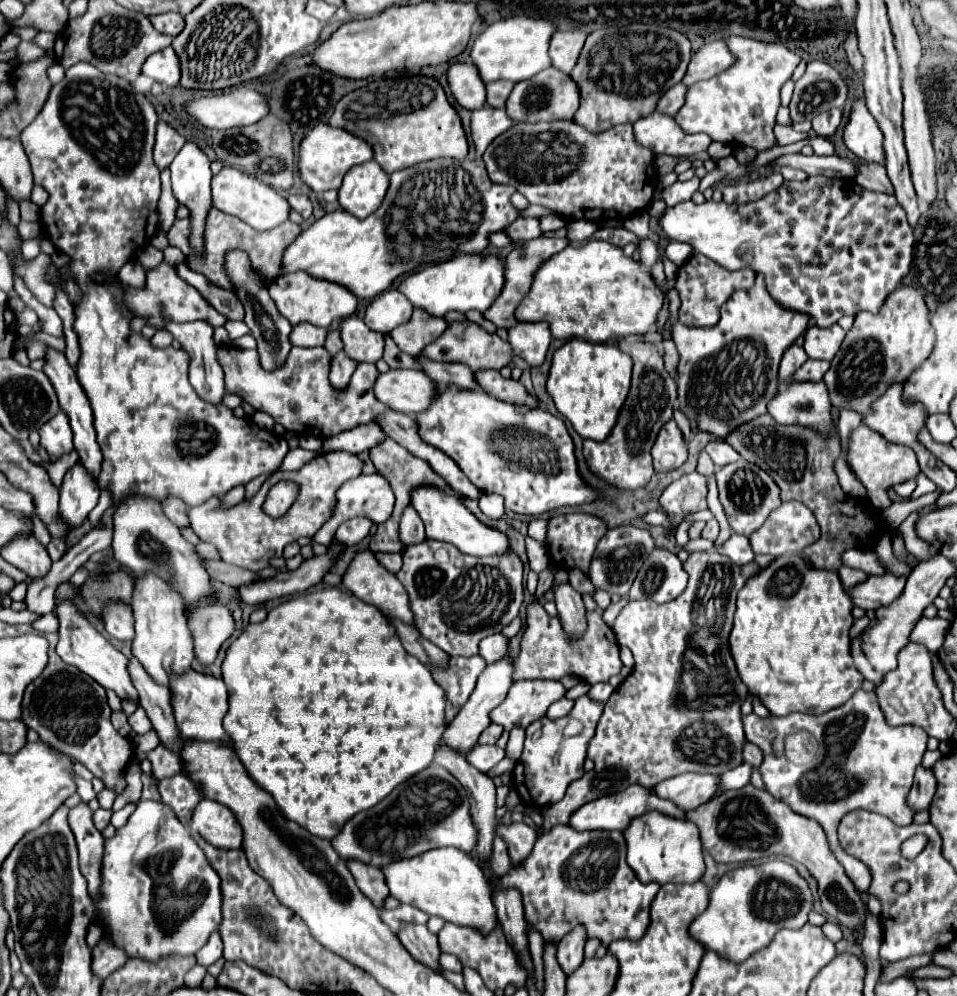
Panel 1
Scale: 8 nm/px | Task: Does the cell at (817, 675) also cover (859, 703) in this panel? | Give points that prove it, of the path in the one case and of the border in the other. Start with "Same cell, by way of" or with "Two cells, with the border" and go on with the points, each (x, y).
Two cells, with the border (771, 714), (778, 716), (790, 715), (794, 712), (825, 714), (827, 711), (835, 709), (835, 707), (844, 705), (859, 689), (862, 689)

